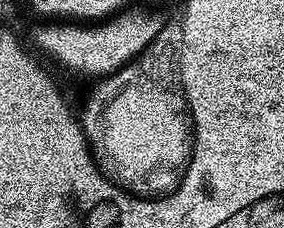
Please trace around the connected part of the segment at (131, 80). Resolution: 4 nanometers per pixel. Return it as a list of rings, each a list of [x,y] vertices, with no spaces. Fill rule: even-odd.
[[[168,20],[157,31],[153,43],[149,43],[146,49],[130,61],[128,65],[122,65],[119,70],[112,73],[110,77],[104,77],[91,89],[91,94],[87,97],[87,102],[83,105],[83,113],[78,114],[79,124],[83,126],[83,133],[87,137],[87,143],[91,146],[91,154],[95,157],[95,162],[99,164],[99,170],[103,176],[110,177],[120,189],[125,189],[129,193],[135,194],[136,197],[145,197],[148,199],[158,198],[160,195],[166,195],[178,186],[183,180],[184,173],[187,172],[187,165],[191,162],[191,150],[193,148],[193,126],[191,124],[191,108],[187,105],[187,96],[183,94],[183,84],[179,74],[179,52],[183,46],[183,26],[178,20]]]

